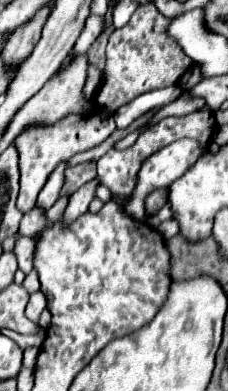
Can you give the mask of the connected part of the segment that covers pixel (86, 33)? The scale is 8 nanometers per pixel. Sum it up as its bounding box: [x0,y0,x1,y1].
[62,16,104,66]

